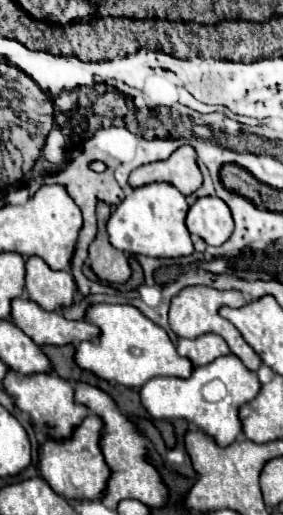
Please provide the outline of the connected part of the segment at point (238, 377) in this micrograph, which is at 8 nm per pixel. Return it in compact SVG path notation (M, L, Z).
M224 355L216 361L196 367L188 379L180 377L154 377L142 389L142 405L154 419L186 419L198 429L216 439L220 447L226 447L242 435L242 421L238 409L252 401L260 391L260 381L236 355Z

